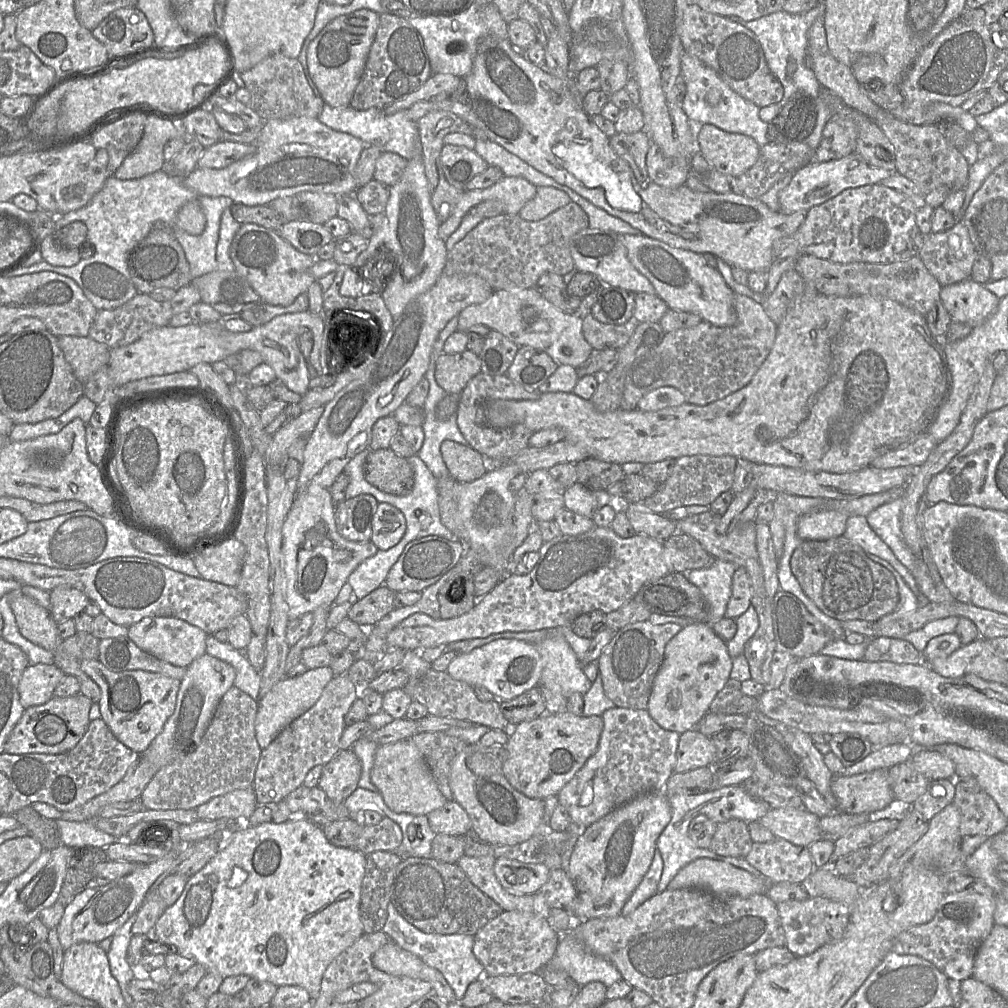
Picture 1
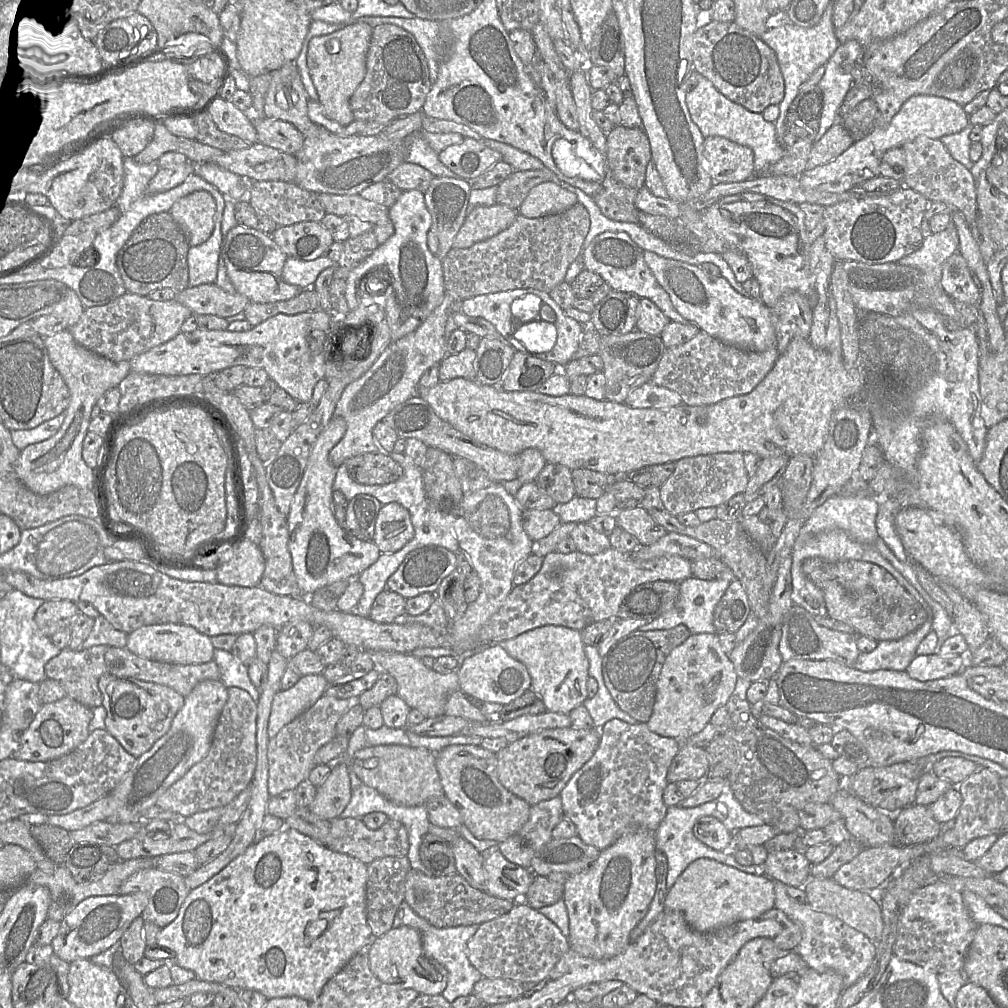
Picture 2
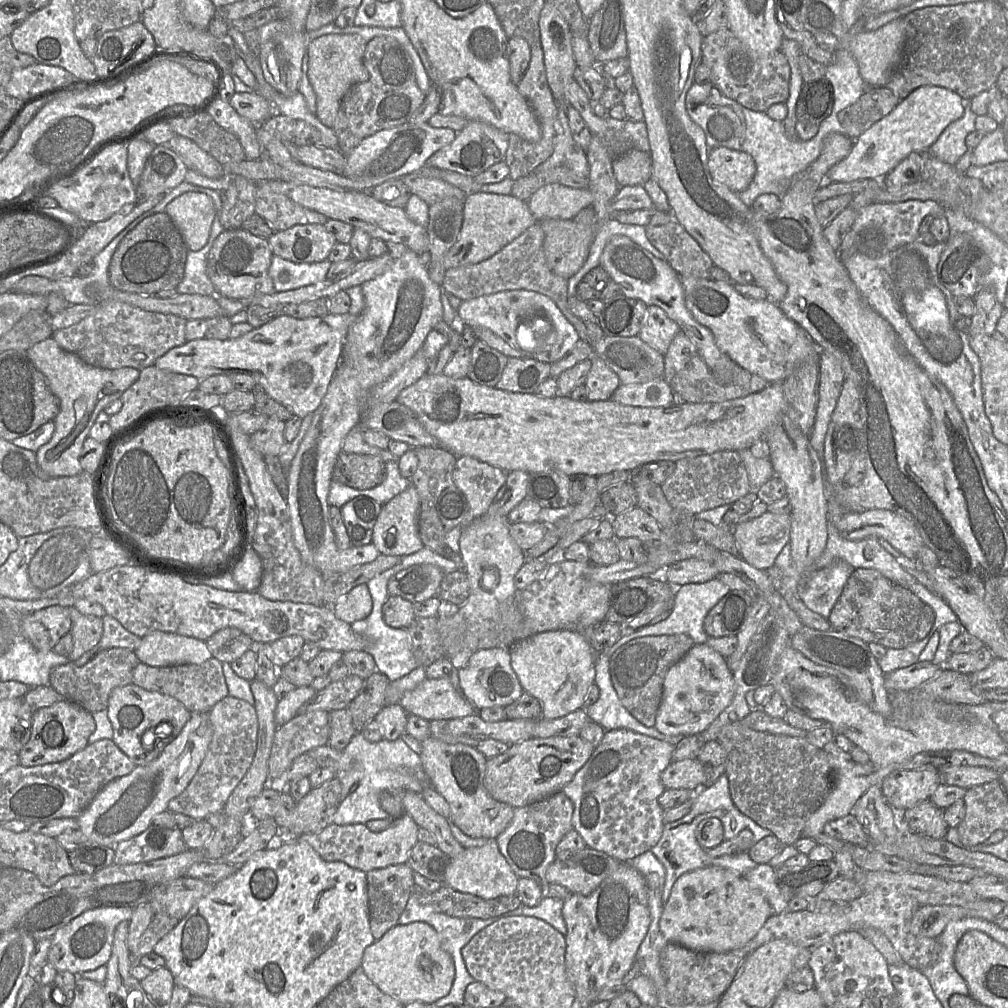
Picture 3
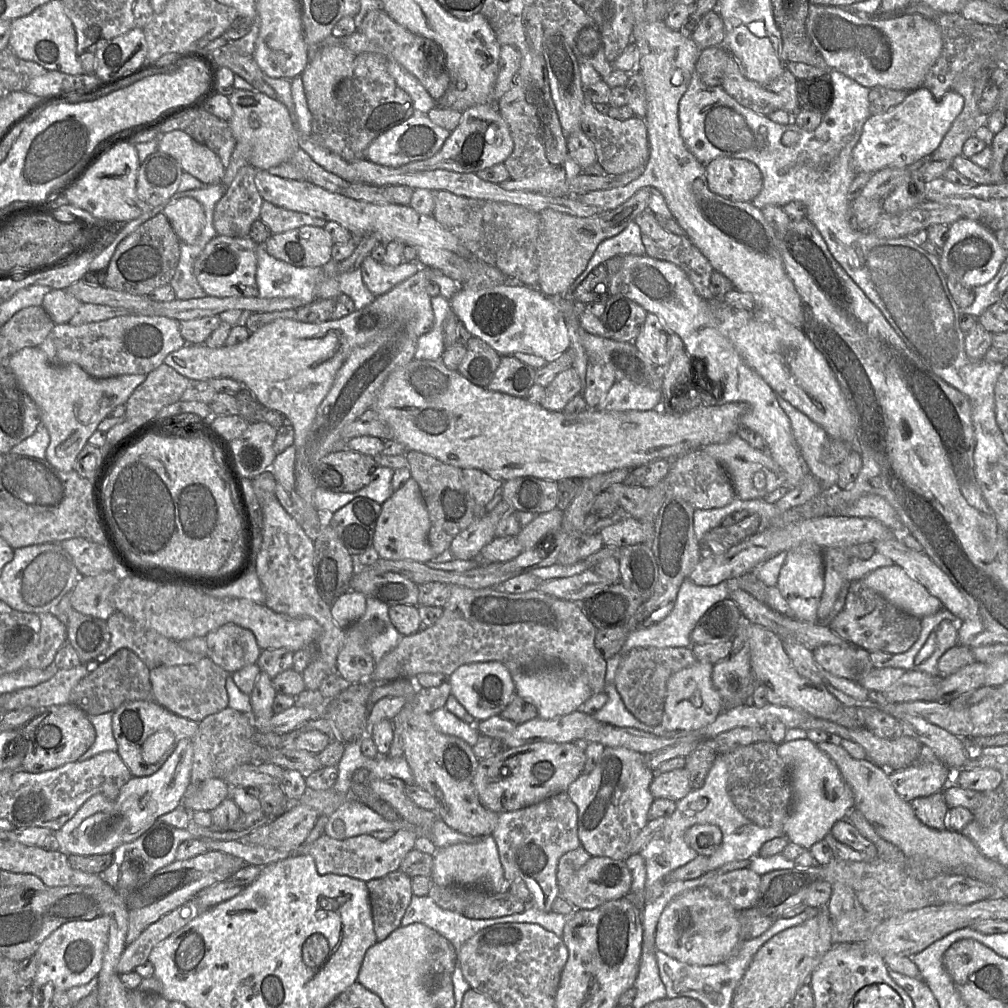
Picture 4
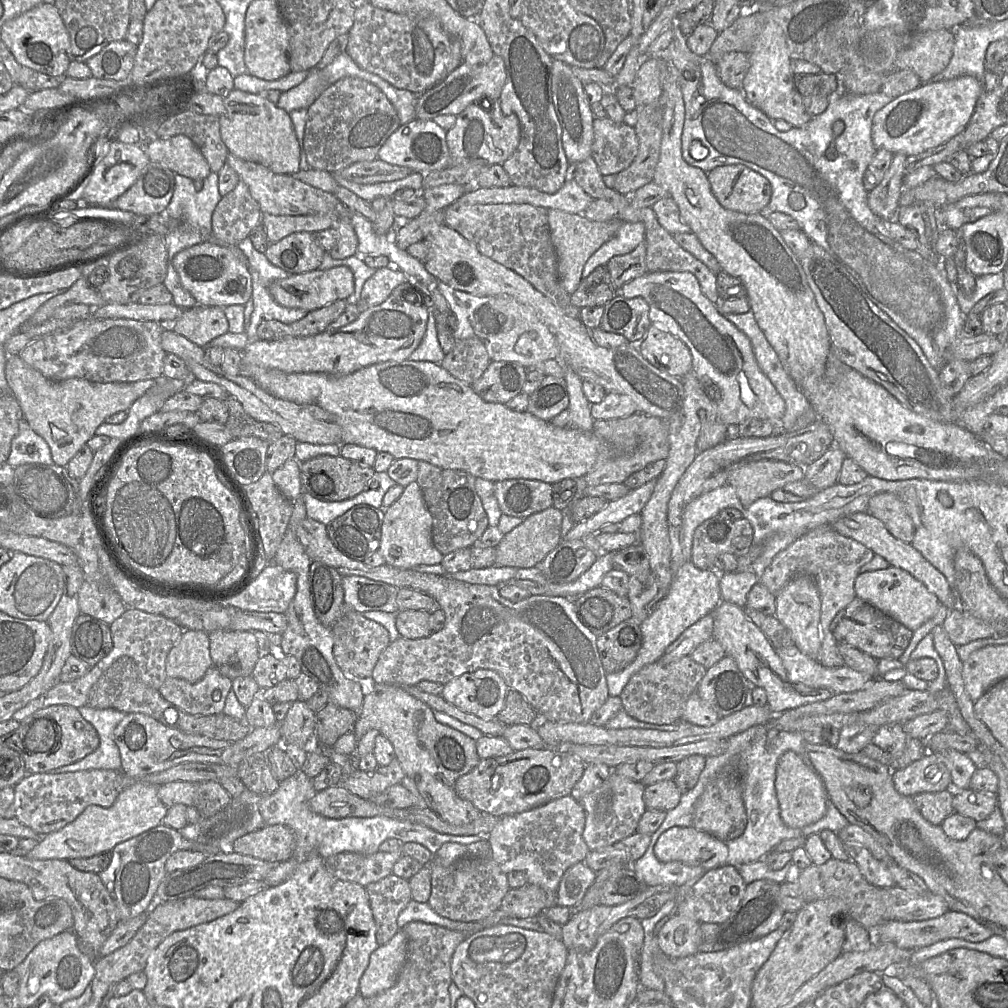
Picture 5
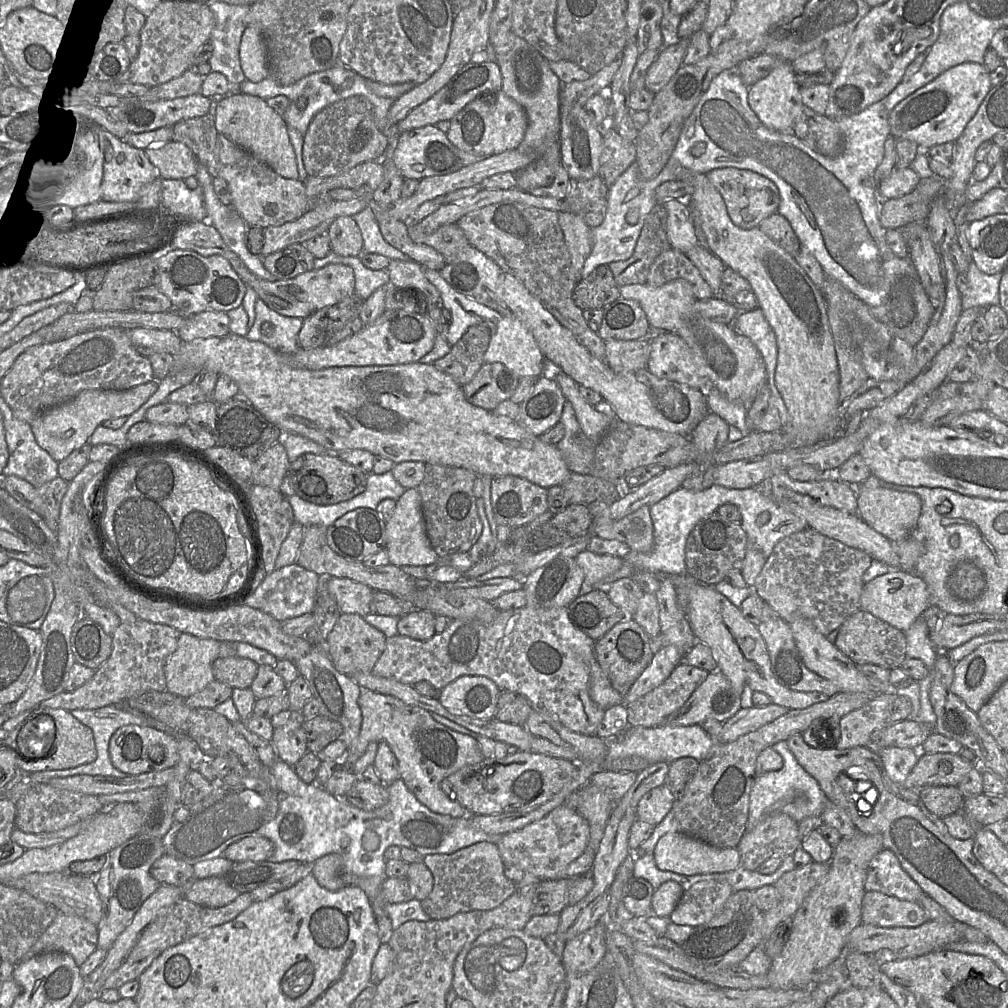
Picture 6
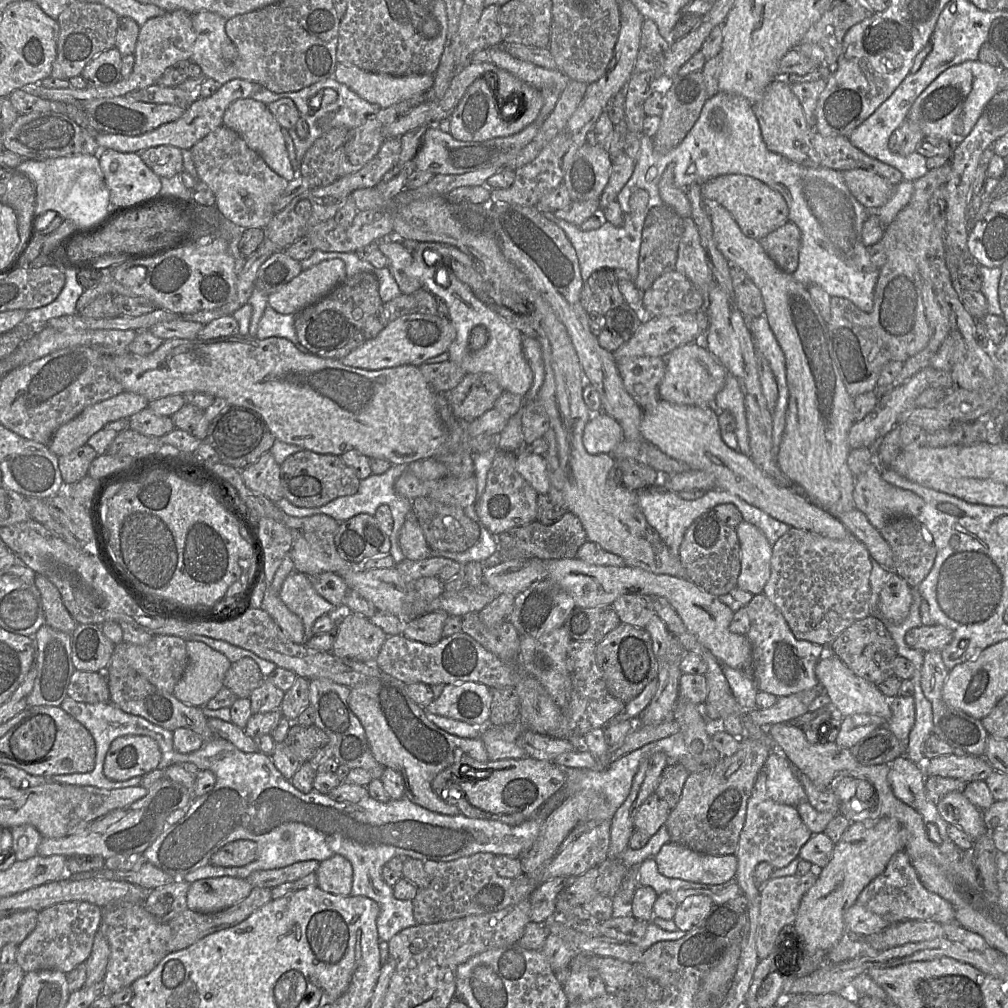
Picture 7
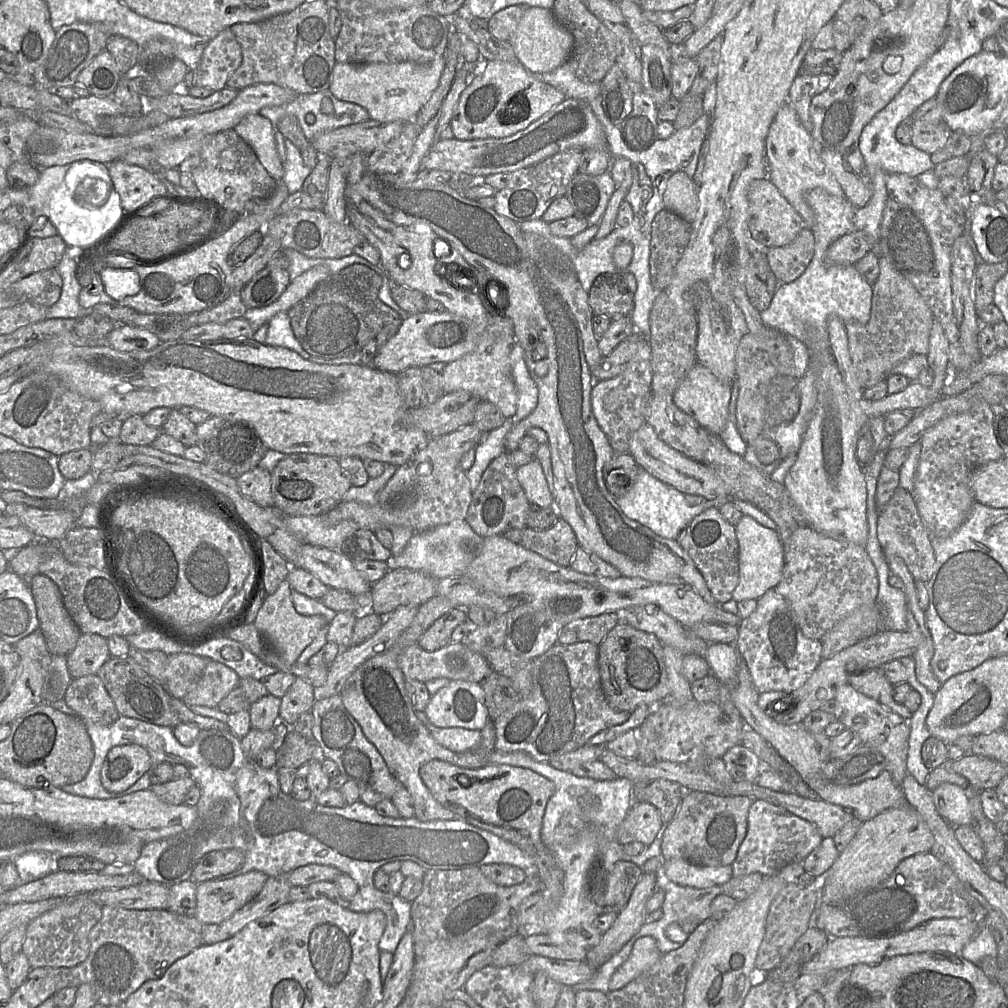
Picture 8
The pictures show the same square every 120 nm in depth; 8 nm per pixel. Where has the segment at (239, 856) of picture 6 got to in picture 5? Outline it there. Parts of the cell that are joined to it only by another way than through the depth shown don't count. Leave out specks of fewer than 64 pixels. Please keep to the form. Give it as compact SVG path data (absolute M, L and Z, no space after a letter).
M277 824L246 834L232 845L235 853L279 863L294 857L296 840L288 827Z

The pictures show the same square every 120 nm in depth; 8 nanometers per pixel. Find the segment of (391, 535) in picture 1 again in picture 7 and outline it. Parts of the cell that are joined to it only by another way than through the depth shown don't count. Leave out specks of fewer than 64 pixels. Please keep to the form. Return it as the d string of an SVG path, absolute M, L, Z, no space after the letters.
M413 510L407 515L399 536L401 551L408 560L420 561L431 556L422 529Z

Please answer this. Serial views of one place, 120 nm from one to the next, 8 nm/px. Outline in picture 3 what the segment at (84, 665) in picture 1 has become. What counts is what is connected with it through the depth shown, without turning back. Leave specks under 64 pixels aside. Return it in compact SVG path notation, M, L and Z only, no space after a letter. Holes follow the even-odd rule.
M135 684L116 687L112 690L109 696L107 713L113 728L112 740L136 766L146 765L156 759L164 747L179 735L191 717L191 712L177 699L158 692L145 690ZM161 722L171 724L171 734L168 737L156 735L154 748L151 751L145 750L142 744L144 734L148 730L152 730L149 734L154 735L155 728Z

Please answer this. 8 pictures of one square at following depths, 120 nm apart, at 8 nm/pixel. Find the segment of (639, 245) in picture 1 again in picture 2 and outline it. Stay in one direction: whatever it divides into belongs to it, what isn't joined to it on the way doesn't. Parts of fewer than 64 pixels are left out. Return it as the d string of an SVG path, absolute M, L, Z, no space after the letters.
M644 251L657 282L669 294L675 309L710 336L742 349L763 352L777 347L771 310L760 299L738 293L723 276L712 277L700 266Z

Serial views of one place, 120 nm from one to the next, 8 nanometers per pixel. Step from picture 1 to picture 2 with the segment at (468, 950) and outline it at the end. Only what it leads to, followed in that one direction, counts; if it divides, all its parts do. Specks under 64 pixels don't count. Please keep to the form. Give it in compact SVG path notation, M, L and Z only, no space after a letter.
M403 901L399 906L392 928L409 926L419 931L425 953L442 964L448 972L447 986L441 995L450 1003L456 998L473 993L474 985L483 978L481 973L470 963L467 955L467 944L477 932L479 925L436 928L419 917L411 907Z

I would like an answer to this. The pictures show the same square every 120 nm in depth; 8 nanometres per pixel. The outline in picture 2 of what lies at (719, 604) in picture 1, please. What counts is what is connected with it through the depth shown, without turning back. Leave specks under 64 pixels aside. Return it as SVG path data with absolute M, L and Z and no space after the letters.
M693 576L685 579L680 582L680 595L675 606L657 619L649 621L646 625L641 626L639 630L667 630L678 625L685 625L691 634L716 633L713 624L714 609L723 597L729 584L730 581L725 579L702 580Z

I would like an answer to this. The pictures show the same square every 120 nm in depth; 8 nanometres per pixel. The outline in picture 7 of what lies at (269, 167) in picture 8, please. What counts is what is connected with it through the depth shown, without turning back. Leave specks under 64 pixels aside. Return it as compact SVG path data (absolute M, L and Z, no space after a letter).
M252 98L236 100L226 109L223 115L223 126L235 131L279 176L287 181L295 178L281 131L282 127L267 105Z

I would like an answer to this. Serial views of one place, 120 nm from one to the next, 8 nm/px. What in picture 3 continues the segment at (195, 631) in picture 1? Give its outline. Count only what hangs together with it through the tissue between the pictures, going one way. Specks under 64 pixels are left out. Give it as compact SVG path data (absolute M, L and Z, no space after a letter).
M152 631L133 650L141 663L166 667L202 664L212 657L206 641L164 631Z

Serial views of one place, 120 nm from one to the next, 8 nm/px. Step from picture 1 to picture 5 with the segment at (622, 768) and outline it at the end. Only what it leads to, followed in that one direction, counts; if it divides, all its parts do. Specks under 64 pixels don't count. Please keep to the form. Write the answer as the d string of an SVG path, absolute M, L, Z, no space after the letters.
M613 769L598 788L581 799L579 803L586 817L583 839L590 851L613 845L636 832L640 818L647 810L644 791L645 786L641 782L630 780Z

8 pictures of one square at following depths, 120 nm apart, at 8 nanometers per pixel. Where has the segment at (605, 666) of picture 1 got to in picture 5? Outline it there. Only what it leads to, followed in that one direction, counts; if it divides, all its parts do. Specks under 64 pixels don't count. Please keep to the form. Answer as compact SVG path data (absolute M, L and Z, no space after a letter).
M684 656L667 665L654 662L635 673L620 698L623 709L633 718L651 724L673 724L681 720L685 704L690 695L697 690L707 669L695 662L690 656Z

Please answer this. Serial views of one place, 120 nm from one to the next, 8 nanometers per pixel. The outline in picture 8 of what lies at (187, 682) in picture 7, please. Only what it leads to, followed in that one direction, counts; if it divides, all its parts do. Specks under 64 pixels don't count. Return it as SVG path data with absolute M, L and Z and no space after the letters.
M210 660L195 688L182 700L188 707L217 707L219 702L238 686L239 680L234 670L218 661Z

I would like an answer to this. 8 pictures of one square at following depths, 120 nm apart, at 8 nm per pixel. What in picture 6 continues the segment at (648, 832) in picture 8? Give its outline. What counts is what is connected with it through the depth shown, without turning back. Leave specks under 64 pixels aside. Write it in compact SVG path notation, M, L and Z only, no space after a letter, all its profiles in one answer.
M662 785L642 796L637 806L637 819L657 826L672 809L675 800L669 789Z

